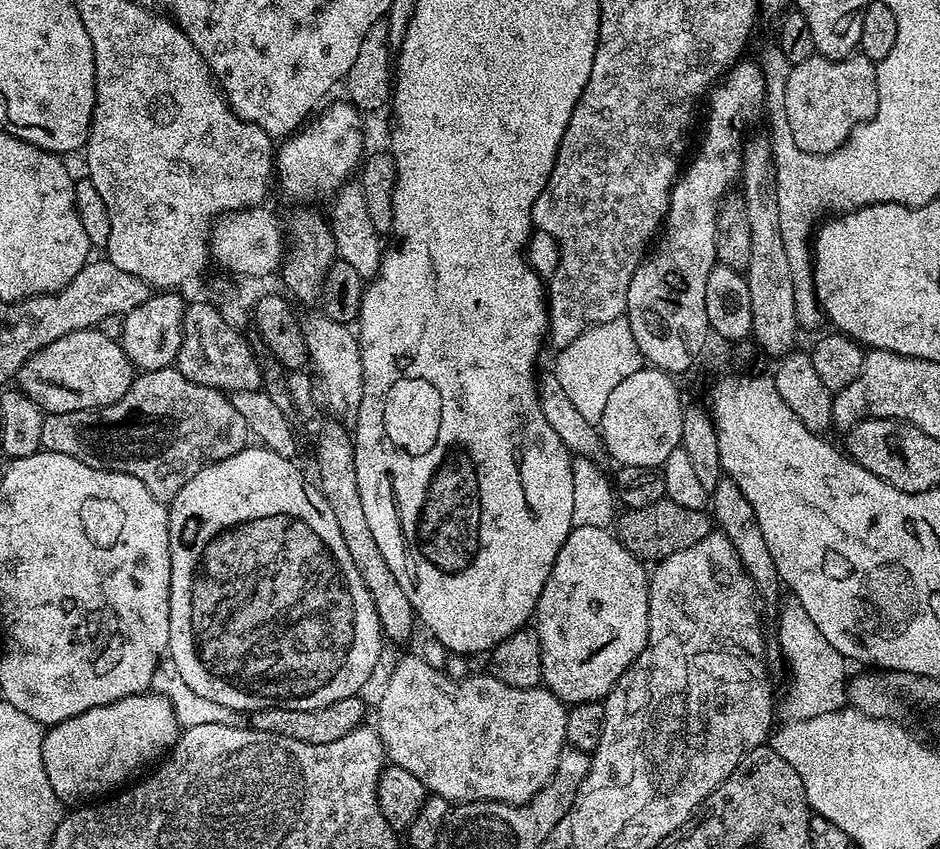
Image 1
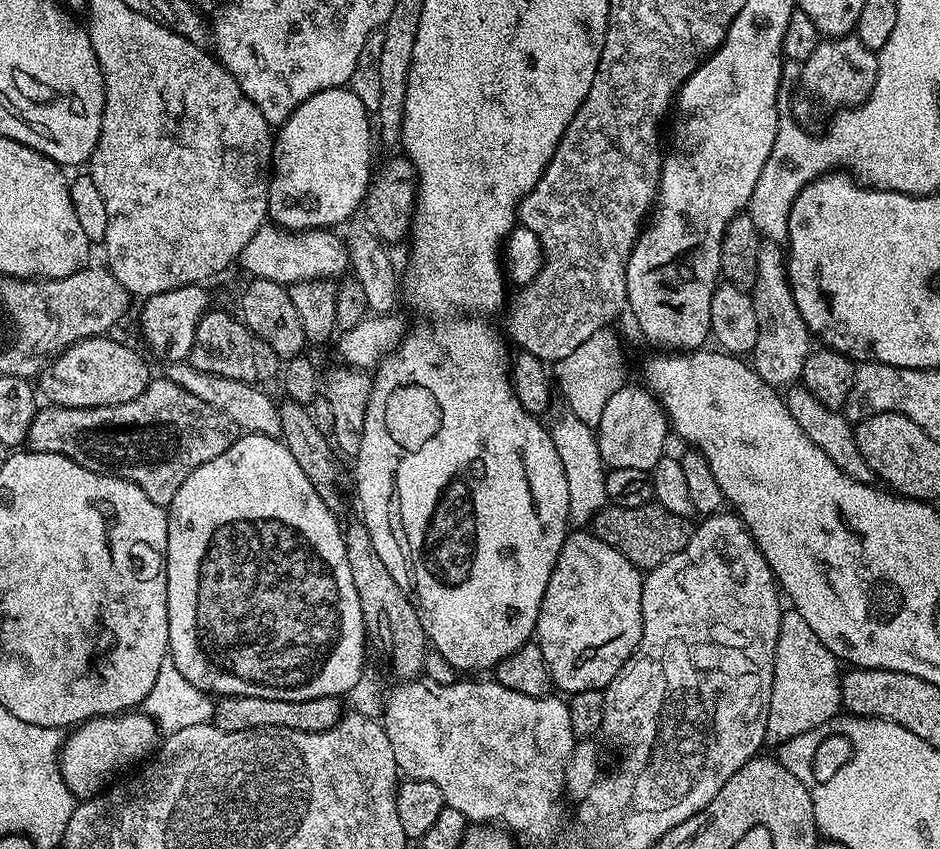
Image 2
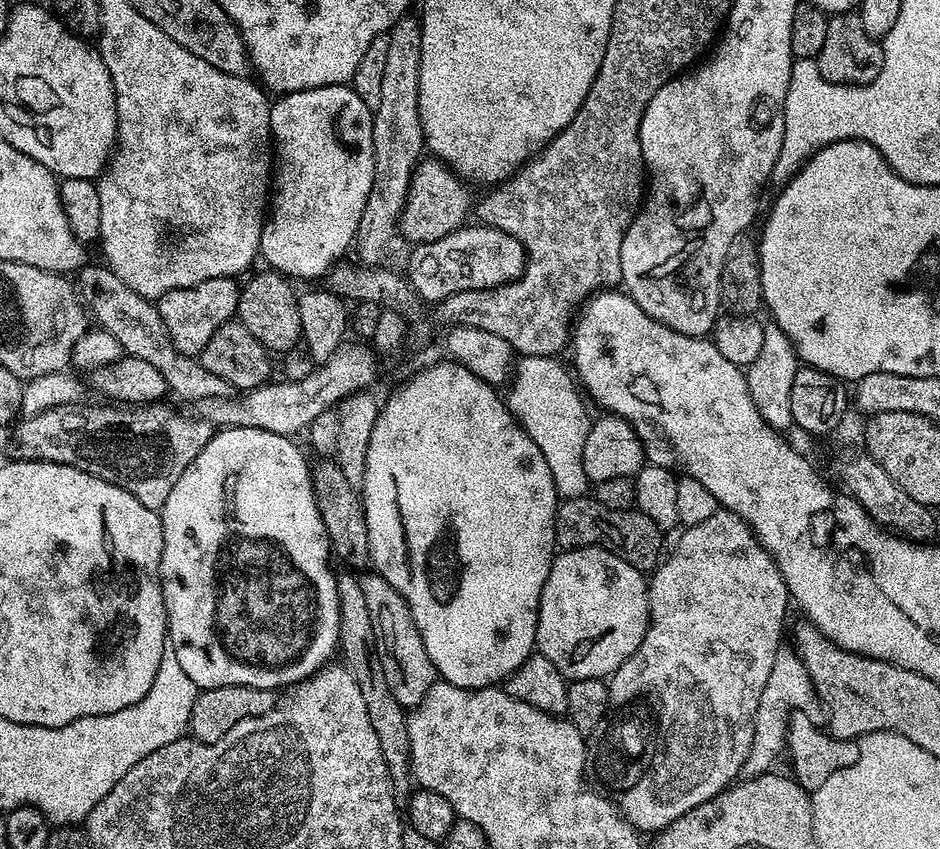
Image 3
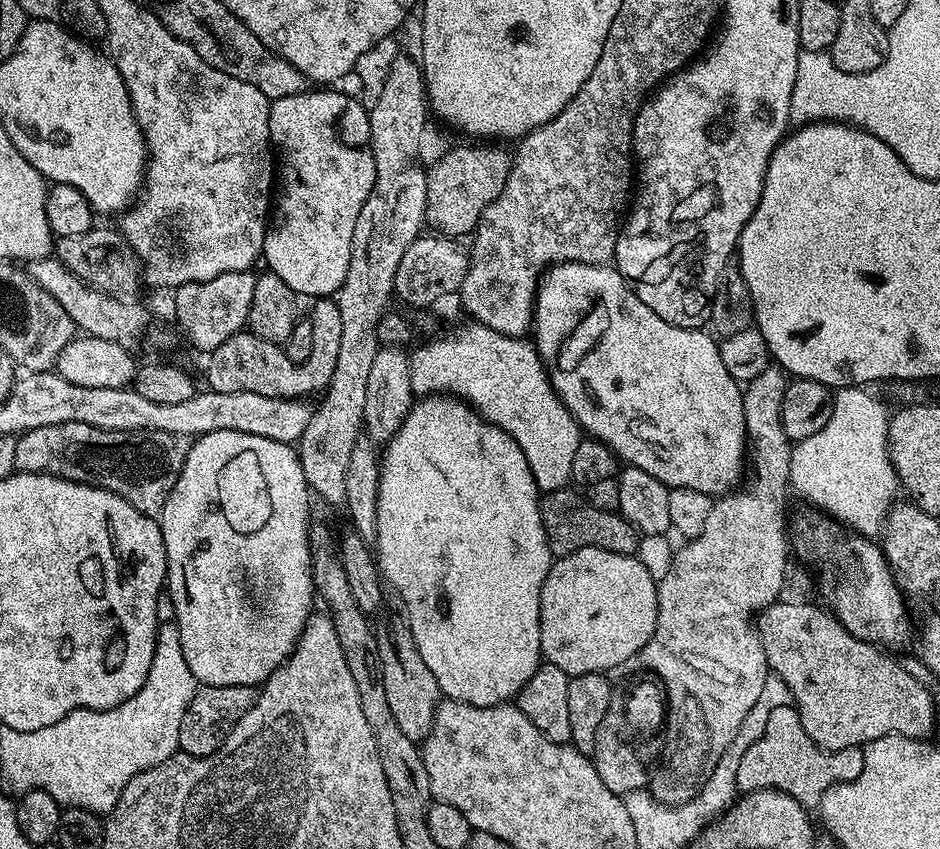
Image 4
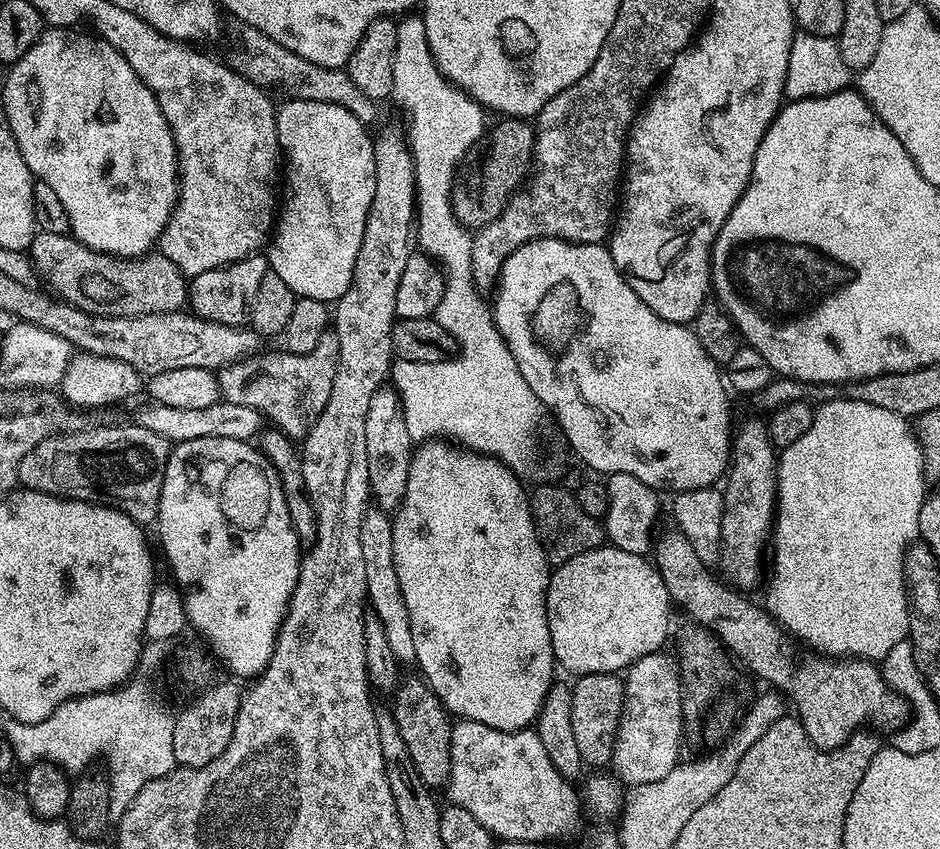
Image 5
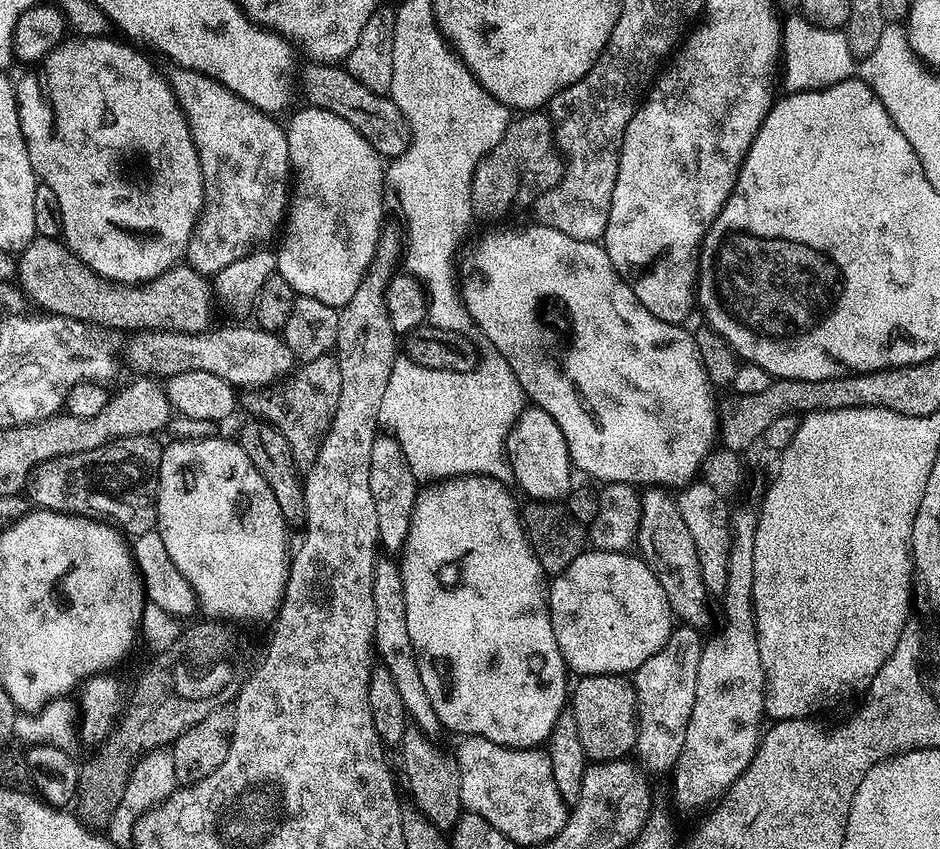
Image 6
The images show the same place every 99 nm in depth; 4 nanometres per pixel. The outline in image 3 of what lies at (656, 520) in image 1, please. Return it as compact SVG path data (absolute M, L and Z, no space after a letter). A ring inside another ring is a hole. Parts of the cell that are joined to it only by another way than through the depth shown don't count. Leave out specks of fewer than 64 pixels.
M582 495L573 500L561 499L556 510L556 542L561 549L609 547L641 570L655 569L661 559L660 536L662 529L635 507L610 510L596 499Z

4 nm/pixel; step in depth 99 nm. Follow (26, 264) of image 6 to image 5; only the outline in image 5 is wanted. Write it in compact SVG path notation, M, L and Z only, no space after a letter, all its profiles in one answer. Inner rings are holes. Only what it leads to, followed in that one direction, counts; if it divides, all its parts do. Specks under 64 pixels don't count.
M37 231L32 237L30 255L36 271L40 273L41 281L45 285L49 284L47 287L59 299L86 310L91 316L141 316L179 312L185 307L188 298L189 281L180 273L178 266L174 266L174 262L170 262L170 258L166 258L158 250L135 258L121 258L87 248L71 234L63 236Z

